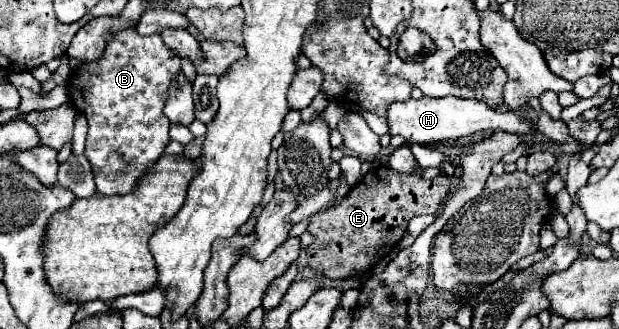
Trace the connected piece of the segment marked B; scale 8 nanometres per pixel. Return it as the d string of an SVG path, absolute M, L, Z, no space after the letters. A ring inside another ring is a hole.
M123 29L115 33L115 39L105 47L105 53L99 61L83 63L77 71L73 71L69 79L71 101L77 111L87 115L89 121L89 137L85 143L85 155L93 165L93 175L97 183L97 191L103 195L123 195L133 191L135 181L163 155L169 145L169 127L171 121L163 115L163 107L167 101L167 91L175 81L175 75L181 69L181 59L167 49L159 35L139 35L135 29Z

